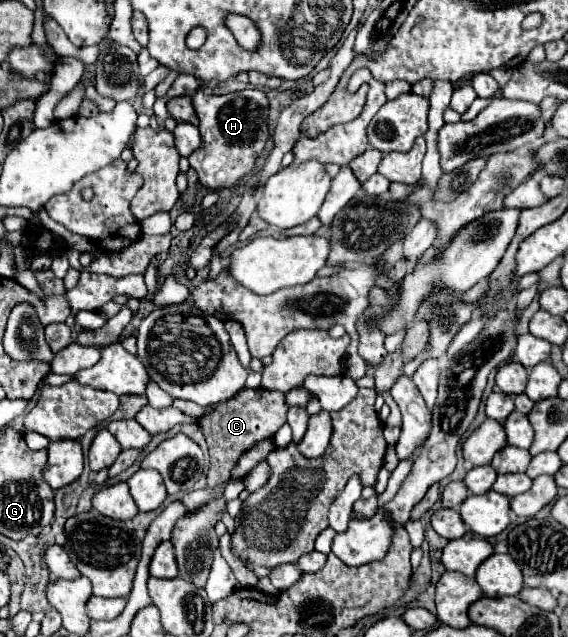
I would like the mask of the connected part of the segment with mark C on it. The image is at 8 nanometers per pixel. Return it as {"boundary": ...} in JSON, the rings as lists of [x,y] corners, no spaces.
{"boundary":[[[243,390],[235,398],[217,404],[215,410],[205,414],[201,418],[201,430],[209,446],[209,472],[207,472],[207,488],[213,488],[217,484],[223,484],[231,478],[231,468],[235,466],[237,458],[257,444],[259,440],[275,436],[275,432],[285,424],[285,414],[287,414],[287,404],[285,396],[269,390]]]}

